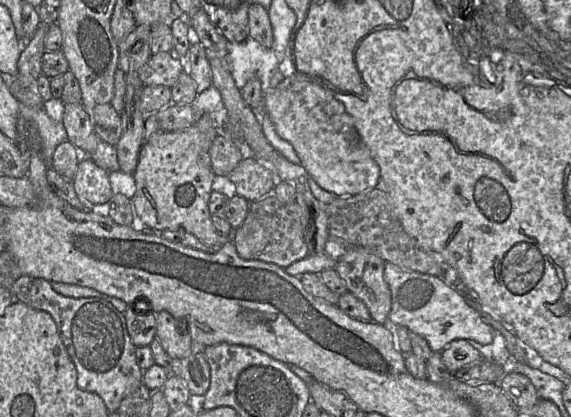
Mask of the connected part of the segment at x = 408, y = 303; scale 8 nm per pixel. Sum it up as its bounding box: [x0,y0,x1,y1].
[384,262,495,353]

